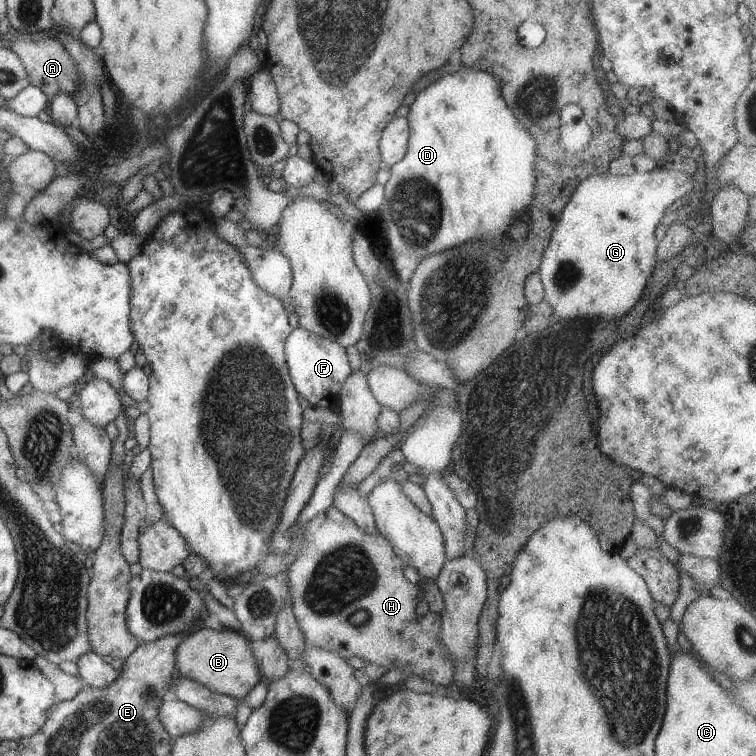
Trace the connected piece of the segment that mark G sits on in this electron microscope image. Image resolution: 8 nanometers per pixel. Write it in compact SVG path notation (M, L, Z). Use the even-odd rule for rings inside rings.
M656 167L647 173L613 175L608 172L584 179L573 192L561 212L551 239L541 258L538 272L545 293L544 298L554 312L554 318L575 320L576 316L601 316L616 320L628 314L647 287L648 279L658 263L658 239L654 230L671 202L690 193L696 186L695 174Z

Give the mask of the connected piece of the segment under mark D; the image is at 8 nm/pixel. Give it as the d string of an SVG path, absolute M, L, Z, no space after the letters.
M462 66L464 74L456 72L440 77L432 84L429 84L422 92L417 93L416 100L411 104L411 109L407 114L409 120L409 141L407 151L402 160L391 166L391 174L389 180L384 185L385 198L379 206L380 214L382 214L381 227L385 226L388 243L388 255L406 254L406 256L414 256L418 260L422 260L424 256L430 256L434 252L442 252L448 248L454 248L458 244L464 244L472 238L496 238L496 240L505 240L506 230L510 225L518 219L521 212L527 212L531 205L537 174L535 172L535 156L537 144L535 138L528 132L528 129L510 114L510 108L504 98L502 98L501 86L496 82L494 75Z

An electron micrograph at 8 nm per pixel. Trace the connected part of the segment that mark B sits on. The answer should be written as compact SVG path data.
M230 628L196 629L184 637L175 650L175 668L180 676L203 684L213 693L244 699L262 680L248 637Z

